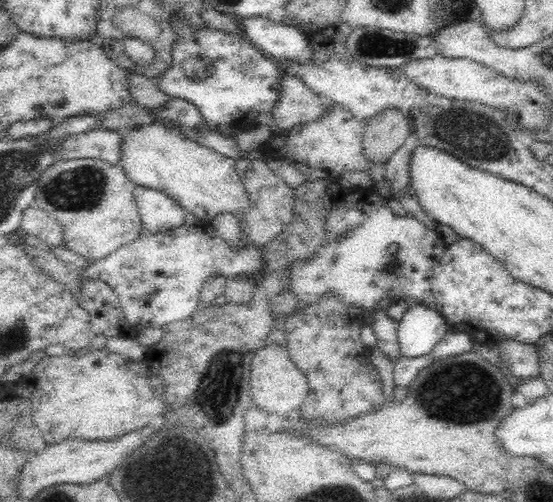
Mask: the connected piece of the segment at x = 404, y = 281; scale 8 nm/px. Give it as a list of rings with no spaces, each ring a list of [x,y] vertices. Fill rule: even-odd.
[[[370,186],[345,194],[343,202],[340,201],[337,208],[329,211],[325,221],[325,242],[313,256],[297,259],[291,263],[286,274],[287,290],[292,292],[301,304],[317,302],[327,291],[331,291],[333,295],[339,295],[347,307],[361,307],[366,312],[377,306],[385,297],[391,298],[392,302],[415,298],[419,304],[437,309],[432,280],[434,268],[441,260],[447,245],[434,229],[409,214],[395,215],[386,203],[387,198],[381,197],[374,187]],[[341,234],[343,238],[338,242]]]

